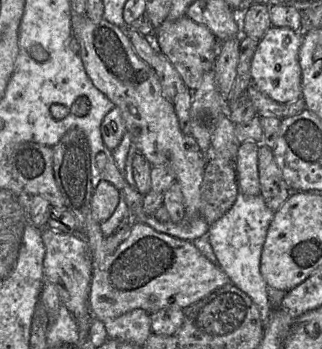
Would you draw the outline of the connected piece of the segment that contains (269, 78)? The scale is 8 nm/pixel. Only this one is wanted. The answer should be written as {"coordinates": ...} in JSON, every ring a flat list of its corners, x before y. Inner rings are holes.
{"coordinates":[[271,27,258,42,251,61,252,85,263,94,279,103,287,103,302,95,299,50,303,41,303,31,293,31,287,27]]}

